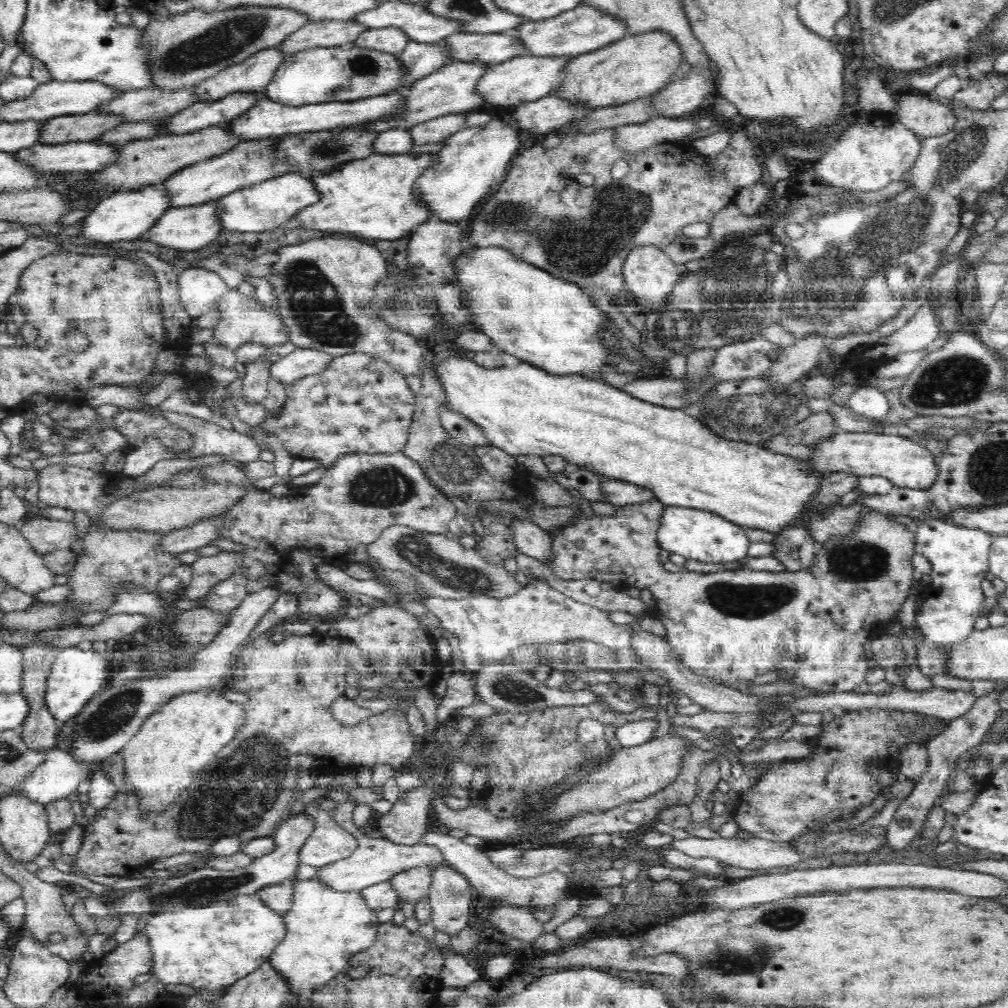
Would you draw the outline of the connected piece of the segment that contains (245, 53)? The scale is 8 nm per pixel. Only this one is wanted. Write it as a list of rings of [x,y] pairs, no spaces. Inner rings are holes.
[[[240,9],[216,14],[194,12],[186,14],[184,18],[174,18],[170,21],[150,21],[149,25],[141,29],[137,48],[142,52],[143,65],[150,79],[151,89],[160,92],[180,92],[180,90],[191,90],[201,82],[208,81],[209,78],[221,73],[222,70],[242,64],[264,50],[274,49],[285,37],[306,23],[305,18],[289,10],[280,9]]]

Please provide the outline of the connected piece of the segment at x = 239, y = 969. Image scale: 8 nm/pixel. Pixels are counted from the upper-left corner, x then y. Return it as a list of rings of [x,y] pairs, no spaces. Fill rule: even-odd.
[[[236,896],[229,901],[212,902],[206,906],[187,906],[180,912],[166,912],[151,915],[145,928],[151,958],[154,962],[154,976],[164,985],[186,986],[202,992],[224,992],[242,978],[260,969],[269,962],[270,956],[286,936],[283,920],[273,910],[254,896]]]

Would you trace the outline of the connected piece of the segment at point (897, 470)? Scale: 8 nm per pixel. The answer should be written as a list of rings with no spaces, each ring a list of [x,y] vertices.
[[[839,431],[830,436],[820,437],[809,446],[810,455],[799,462],[799,469],[805,474],[820,478],[832,474],[849,474],[854,478],[881,476],[895,487],[925,489],[936,481],[938,464],[912,439],[891,435],[889,432]]]

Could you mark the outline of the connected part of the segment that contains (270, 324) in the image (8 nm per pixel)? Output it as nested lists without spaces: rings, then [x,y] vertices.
[[[235,289],[224,293],[216,304],[218,318],[212,324],[212,346],[236,353],[245,344],[263,344],[267,348],[287,342],[286,331],[276,313],[268,311],[258,300],[238,294]]]

